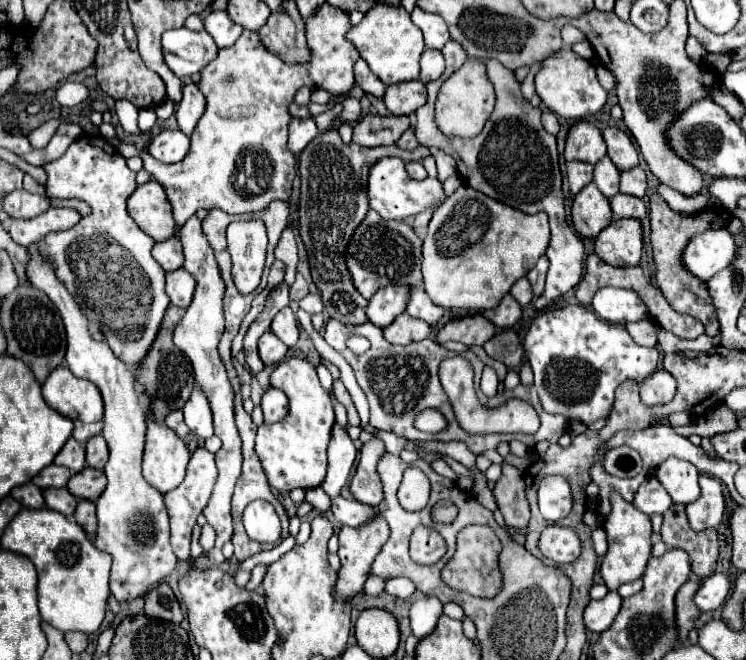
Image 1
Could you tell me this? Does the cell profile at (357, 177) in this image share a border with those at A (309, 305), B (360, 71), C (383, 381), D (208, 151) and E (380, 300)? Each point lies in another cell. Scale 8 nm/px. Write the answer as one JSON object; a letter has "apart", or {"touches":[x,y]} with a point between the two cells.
{"A":{"touches":[322,302]},"B":"apart","C":{"touches":[345,323]},"D":{"touches":[296,164]},"E":{"touches":[365,311]}}

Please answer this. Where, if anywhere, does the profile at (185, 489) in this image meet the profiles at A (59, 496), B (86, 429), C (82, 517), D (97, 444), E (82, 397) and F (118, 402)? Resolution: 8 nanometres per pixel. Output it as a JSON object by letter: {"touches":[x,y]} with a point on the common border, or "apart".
{"A":"apart","B":"apart","C":"apart","D":"apart","E":"apart","F":{"touches":[169,526]}}

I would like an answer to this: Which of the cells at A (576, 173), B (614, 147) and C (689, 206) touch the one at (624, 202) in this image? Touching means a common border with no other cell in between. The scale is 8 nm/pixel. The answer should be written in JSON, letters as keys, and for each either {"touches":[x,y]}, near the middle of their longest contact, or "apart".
{"A":"apart","B":"apart","C":"apart"}

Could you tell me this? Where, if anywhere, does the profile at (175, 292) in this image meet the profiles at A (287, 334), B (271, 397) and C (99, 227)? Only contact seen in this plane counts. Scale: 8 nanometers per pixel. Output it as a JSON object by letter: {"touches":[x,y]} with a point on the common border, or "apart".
{"A":"apart","B":"apart","C":{"touches":[164,289]}}

